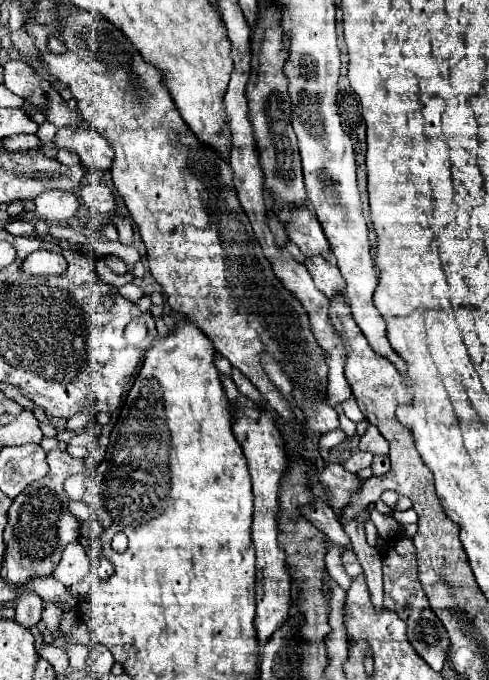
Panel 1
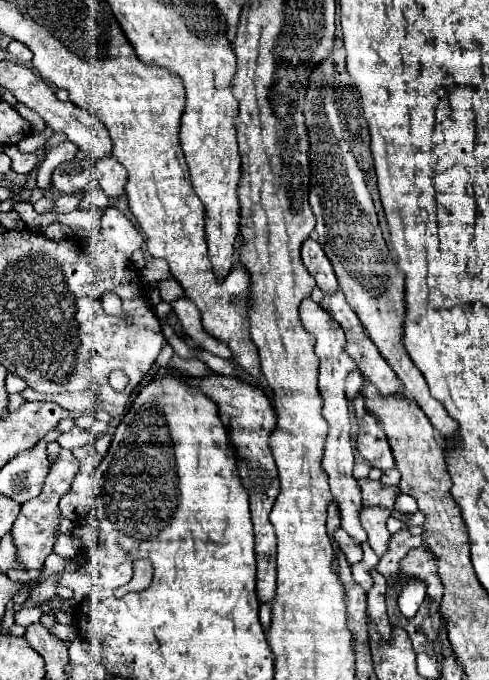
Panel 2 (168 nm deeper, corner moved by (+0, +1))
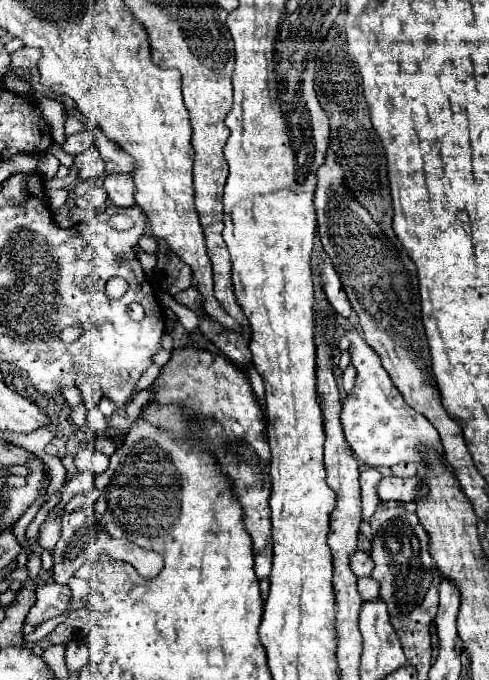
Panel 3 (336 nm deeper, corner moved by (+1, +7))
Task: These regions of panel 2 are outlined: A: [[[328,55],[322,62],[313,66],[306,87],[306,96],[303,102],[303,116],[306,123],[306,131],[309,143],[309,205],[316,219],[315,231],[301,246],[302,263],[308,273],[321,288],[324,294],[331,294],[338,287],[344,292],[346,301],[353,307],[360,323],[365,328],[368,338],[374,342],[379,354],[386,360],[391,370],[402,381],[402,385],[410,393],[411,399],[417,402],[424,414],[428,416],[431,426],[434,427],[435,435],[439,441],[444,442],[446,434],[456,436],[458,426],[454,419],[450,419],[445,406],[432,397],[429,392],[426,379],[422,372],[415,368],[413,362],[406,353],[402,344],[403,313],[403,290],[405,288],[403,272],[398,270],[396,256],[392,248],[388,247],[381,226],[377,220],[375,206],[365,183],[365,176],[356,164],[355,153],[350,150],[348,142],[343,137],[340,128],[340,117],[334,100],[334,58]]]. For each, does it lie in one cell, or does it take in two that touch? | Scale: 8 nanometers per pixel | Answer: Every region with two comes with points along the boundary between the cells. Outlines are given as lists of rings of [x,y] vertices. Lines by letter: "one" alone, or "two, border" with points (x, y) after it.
A: two, border (315, 234), (317, 241), (332, 266), (339, 286)

